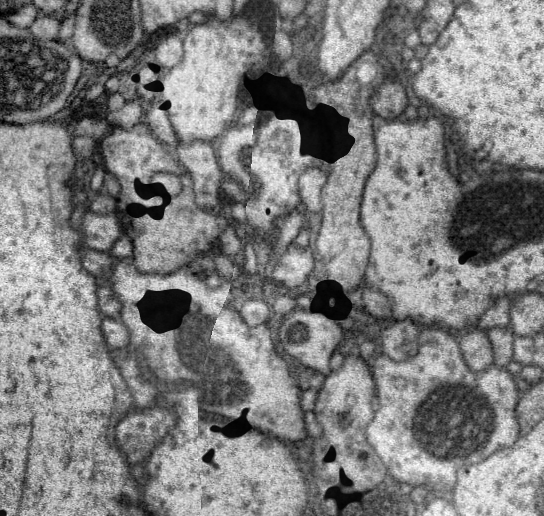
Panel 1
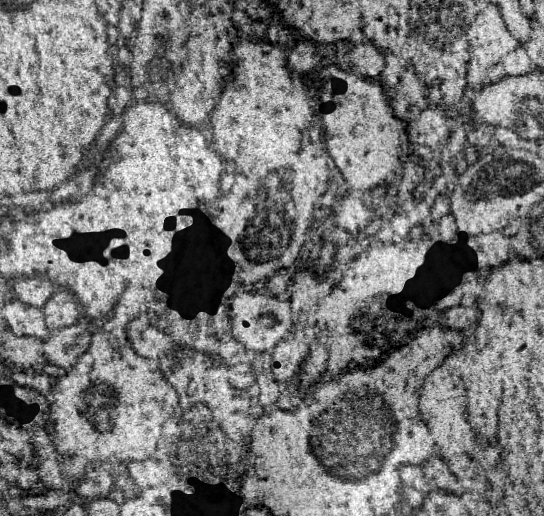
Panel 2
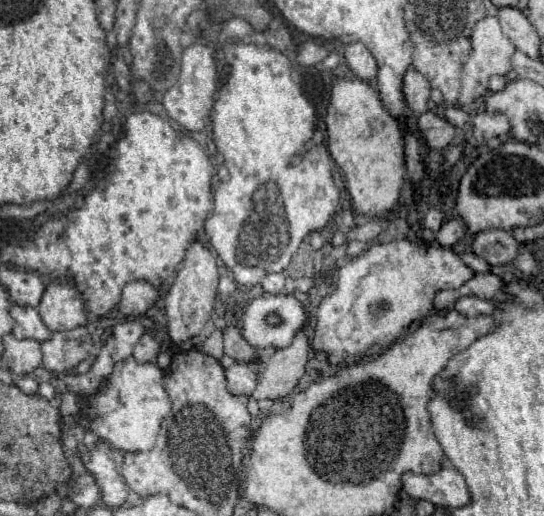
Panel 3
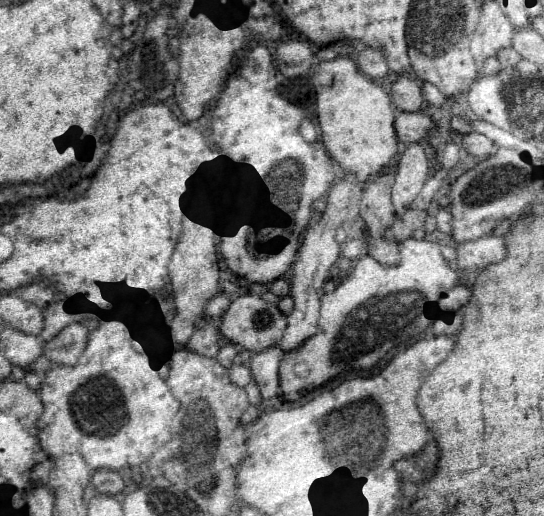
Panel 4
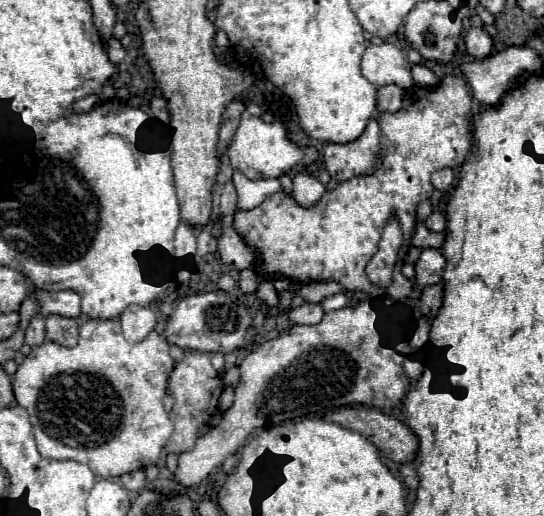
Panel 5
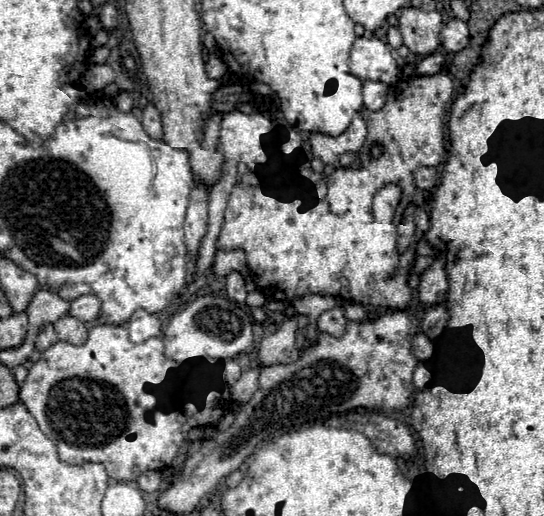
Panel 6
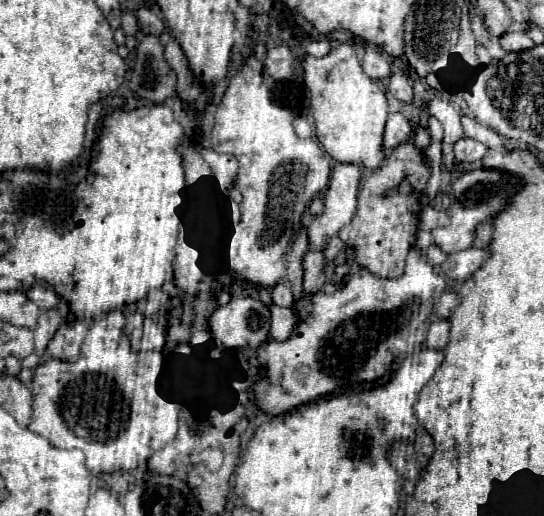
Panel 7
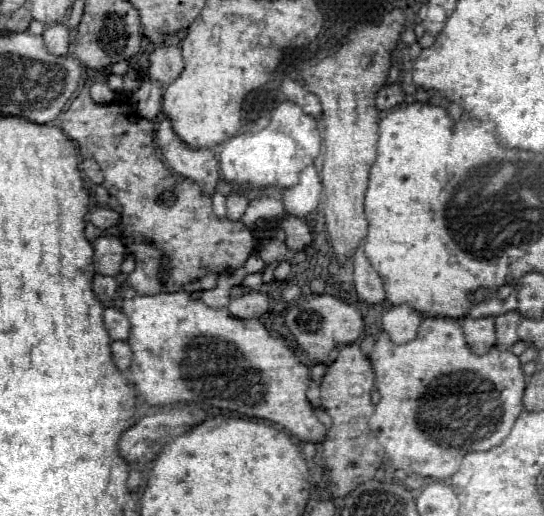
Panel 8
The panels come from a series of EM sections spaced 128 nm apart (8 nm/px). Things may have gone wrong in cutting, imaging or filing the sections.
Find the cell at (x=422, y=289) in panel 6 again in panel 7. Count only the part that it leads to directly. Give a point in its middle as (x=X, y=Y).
(x=480, y=194)

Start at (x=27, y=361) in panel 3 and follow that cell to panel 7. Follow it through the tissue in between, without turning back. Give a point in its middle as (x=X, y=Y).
(x=14, y=342)

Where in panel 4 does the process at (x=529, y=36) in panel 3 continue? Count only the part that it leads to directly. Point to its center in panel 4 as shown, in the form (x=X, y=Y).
(x=512, y=1)

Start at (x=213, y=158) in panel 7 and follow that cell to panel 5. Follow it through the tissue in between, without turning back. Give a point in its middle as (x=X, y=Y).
(x=251, y=192)

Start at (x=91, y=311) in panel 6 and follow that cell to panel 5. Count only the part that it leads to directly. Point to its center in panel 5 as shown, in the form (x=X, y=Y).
(x=51, y=303)

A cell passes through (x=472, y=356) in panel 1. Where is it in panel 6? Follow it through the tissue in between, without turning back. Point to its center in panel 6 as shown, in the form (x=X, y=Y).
(x=69, y=329)

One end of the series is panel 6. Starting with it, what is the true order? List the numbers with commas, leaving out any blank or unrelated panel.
6, 5, 8, 1, 7, 4, 2, 3

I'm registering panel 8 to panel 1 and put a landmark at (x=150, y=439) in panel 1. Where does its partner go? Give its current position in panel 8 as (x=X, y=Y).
(x=149, y=452)

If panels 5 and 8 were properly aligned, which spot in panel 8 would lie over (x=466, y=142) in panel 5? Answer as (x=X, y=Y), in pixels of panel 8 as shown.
(x=77, y=142)

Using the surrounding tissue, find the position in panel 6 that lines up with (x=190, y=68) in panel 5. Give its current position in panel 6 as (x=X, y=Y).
(x=179, y=63)

